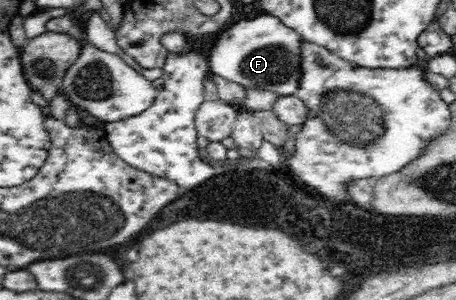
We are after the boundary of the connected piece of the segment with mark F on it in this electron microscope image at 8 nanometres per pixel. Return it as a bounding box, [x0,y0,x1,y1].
[210,16,301,95]

